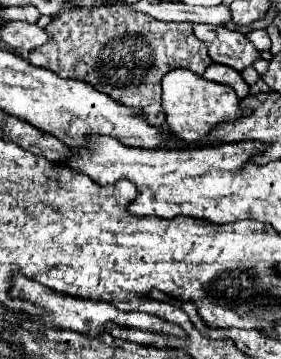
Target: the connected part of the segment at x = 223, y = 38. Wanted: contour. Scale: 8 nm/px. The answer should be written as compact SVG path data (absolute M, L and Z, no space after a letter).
M193 25L194 34L208 46L208 54L214 62L230 66L238 72L252 66L260 58L260 52L250 40L236 30L224 26Z

